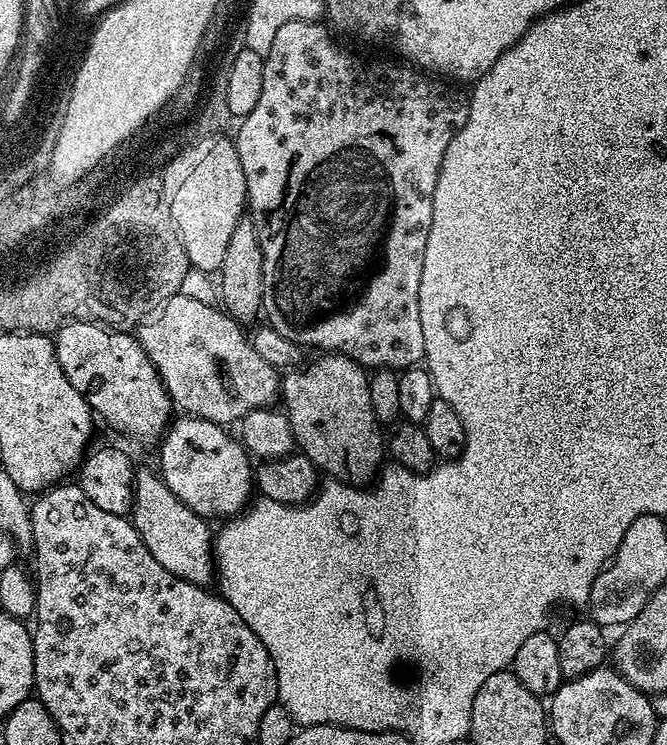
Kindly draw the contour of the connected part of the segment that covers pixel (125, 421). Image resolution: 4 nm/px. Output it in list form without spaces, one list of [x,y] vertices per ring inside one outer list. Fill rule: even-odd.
[[[69,320],[54,333],[58,366],[62,366],[62,374],[70,378],[70,386],[86,398],[97,417],[100,416],[116,432],[125,432],[136,440],[159,441],[170,427],[174,416],[174,405],[156,367],[144,352],[140,341],[128,330],[113,330],[99,322],[91,320]]]

